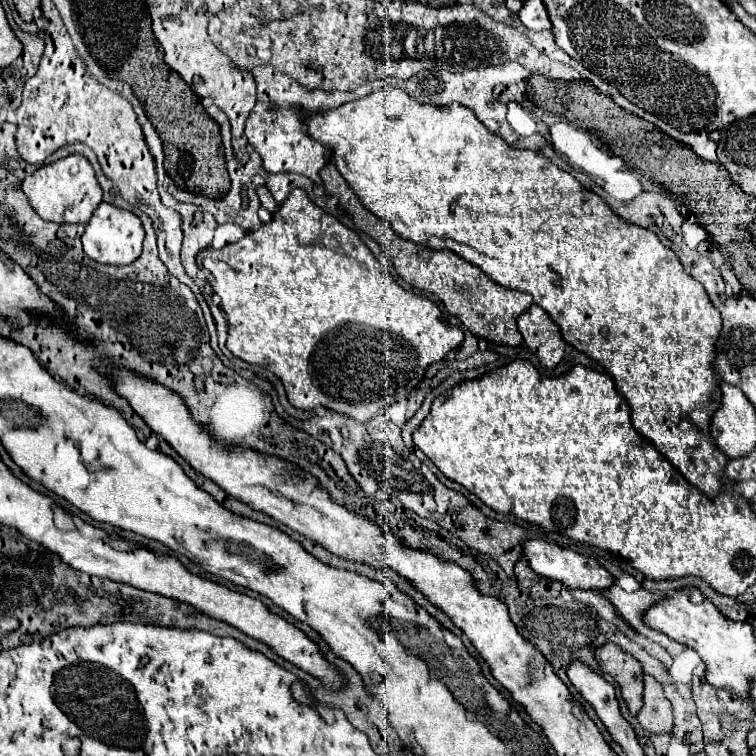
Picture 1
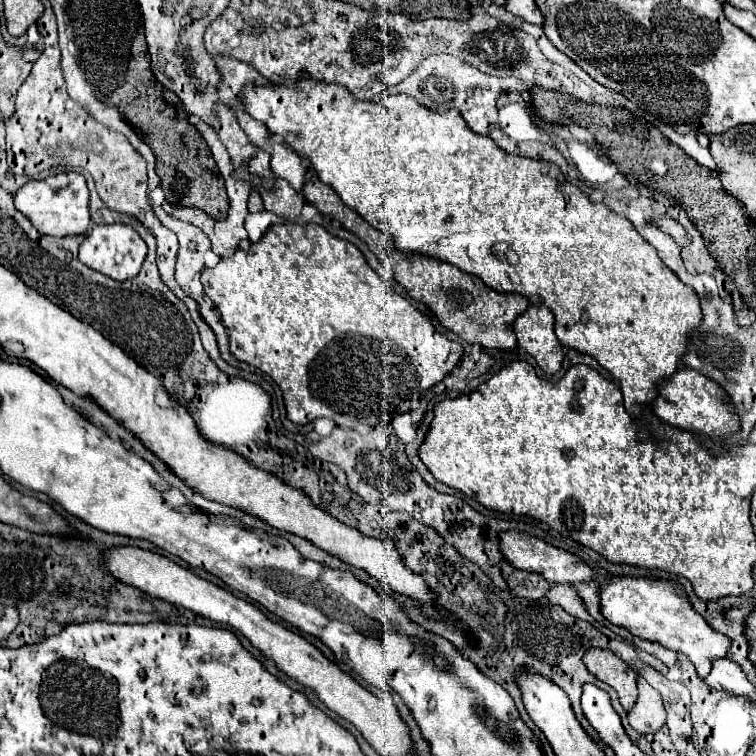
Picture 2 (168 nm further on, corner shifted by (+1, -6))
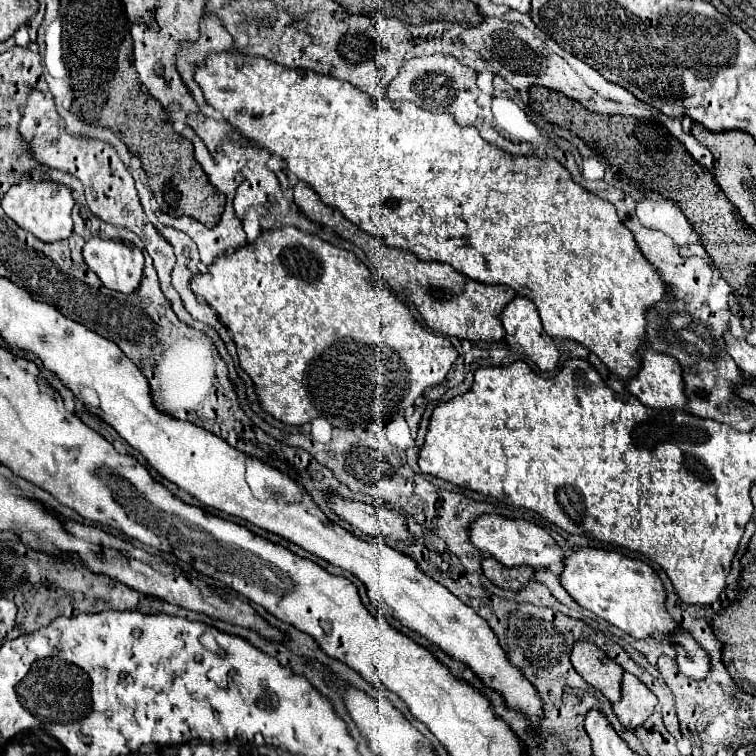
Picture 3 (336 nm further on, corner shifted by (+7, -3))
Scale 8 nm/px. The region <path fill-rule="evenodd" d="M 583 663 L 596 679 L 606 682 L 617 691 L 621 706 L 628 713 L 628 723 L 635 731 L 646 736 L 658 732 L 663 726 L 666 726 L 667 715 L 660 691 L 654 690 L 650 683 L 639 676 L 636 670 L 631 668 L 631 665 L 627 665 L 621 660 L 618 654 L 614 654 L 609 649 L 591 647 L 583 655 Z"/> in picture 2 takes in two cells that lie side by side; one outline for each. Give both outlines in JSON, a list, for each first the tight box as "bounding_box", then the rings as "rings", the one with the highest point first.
[{"bounding_box":[583,647,639,713],"rings":[[[591,647],[583,655],[583,663],[596,679],[606,682],[617,691],[621,706],[627,713],[634,708],[637,703],[639,675],[631,665],[627,665],[611,650],[595,647]]]},{"bounding_box":[628,678,667,735],"rings":[[[637,678],[637,703],[628,713],[628,723],[641,735],[658,732],[666,726],[667,715],[660,696],[645,678]]]}]

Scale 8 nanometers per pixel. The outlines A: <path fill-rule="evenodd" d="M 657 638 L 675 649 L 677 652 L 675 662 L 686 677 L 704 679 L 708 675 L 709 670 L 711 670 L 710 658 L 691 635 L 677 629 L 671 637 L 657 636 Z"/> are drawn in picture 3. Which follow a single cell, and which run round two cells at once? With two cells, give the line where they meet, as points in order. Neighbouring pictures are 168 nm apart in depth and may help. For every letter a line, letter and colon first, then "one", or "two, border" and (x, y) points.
A: one

